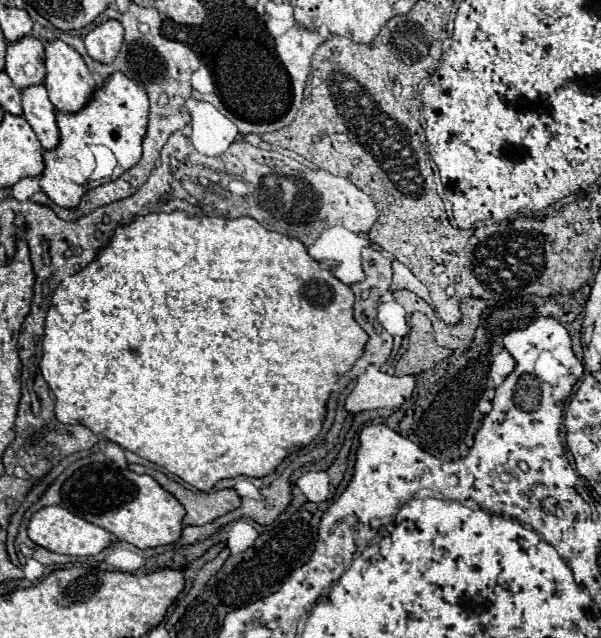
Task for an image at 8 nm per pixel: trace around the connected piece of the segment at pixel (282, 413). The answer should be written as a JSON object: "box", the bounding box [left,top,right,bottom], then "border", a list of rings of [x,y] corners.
{"box":[40,211,368,489],"border":[[[172,211],[172,213],[150,213],[150,215],[144,215],[144,217],[136,217],[130,225],[120,225],[116,231],[114,231],[114,237],[112,241],[98,253],[96,261],[92,261],[86,269],[82,269],[80,273],[64,279],[56,291],[54,291],[54,297],[52,297],[52,305],[46,313],[46,333],[44,333],[44,339],[42,339],[42,349],[44,349],[44,357],[40,361],[40,371],[46,379],[46,383],[50,385],[50,389],[54,391],[56,395],[56,419],[60,423],[80,423],[88,429],[92,429],[94,433],[102,433],[108,441],[114,441],[118,443],[122,449],[128,449],[144,459],[148,459],[150,463],[156,463],[164,469],[168,469],[170,473],[178,475],[182,481],[190,483],[192,487],[196,489],[212,489],[218,481],[222,479],[230,479],[230,477],[240,477],[240,475],[246,475],[246,477],[266,477],[270,473],[276,471],[276,467],[288,457],[290,451],[294,449],[300,449],[300,447],[306,447],[314,441],[314,437],[320,433],[322,429],[322,421],[326,417],[326,403],[330,399],[330,393],[332,393],[332,387],[336,385],[336,381],[340,379],[340,373],[346,373],[352,369],[352,365],[362,357],[364,353],[364,345],[368,341],[368,333],[356,323],[354,319],[354,293],[348,285],[344,285],[342,281],[338,281],[330,271],[322,269],[318,261],[314,261],[304,243],[300,243],[298,239],[292,239],[292,237],[286,237],[286,235],[280,235],[280,233],[274,233],[274,231],[268,231],[264,229],[260,223],[256,223],[256,219],[250,219],[250,217],[238,217],[238,219],[224,219],[224,217],[208,217],[208,215],[202,215],[202,217],[192,217],[184,211]]]}

